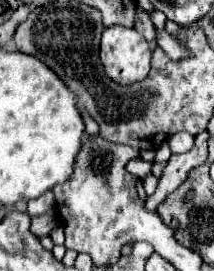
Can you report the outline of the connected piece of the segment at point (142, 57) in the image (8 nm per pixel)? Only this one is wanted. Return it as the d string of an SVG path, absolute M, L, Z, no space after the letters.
M108 27L100 41L100 59L106 77L114 79L118 85L132 85L142 81L150 71L152 49L148 41L128 27Z

